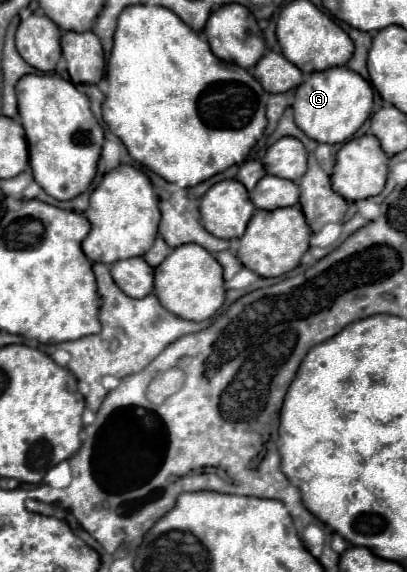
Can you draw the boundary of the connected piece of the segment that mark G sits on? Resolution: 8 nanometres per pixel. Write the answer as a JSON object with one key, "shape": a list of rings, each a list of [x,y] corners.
{"shape":[[[346,66],[314,72],[296,90],[296,102],[292,106],[296,126],[316,142],[324,142],[324,144],[348,142],[370,116],[372,96],[374,96],[372,86],[360,74],[348,70]]]}

